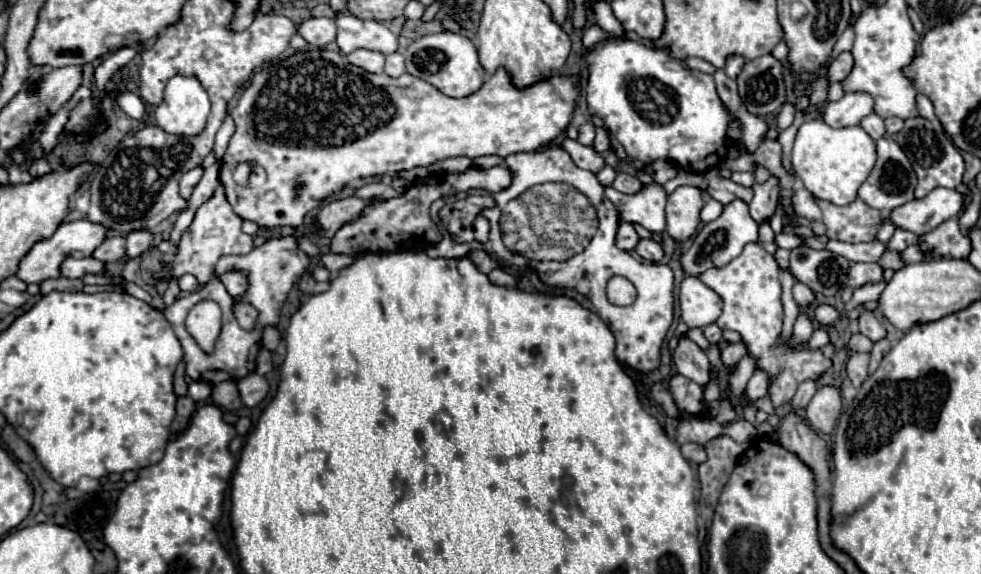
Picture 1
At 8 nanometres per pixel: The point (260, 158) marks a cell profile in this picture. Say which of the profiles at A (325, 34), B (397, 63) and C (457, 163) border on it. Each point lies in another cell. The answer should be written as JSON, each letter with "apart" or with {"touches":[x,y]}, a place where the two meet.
{"A":{"touches":[319,47]},"B":{"touches":[392,76]},"C":{"touches":[455,156]}}

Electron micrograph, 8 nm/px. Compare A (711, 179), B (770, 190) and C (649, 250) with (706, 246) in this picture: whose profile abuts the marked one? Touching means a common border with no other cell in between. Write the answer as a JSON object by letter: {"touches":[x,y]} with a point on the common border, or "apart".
{"A":{"touches":[737,198]},"B":{"touches":[751,215]},"C":"apart"}

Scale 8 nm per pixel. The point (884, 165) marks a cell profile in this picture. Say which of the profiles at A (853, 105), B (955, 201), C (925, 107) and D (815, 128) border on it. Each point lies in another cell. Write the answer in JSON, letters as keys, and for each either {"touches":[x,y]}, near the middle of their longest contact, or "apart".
{"A":"apart","B":{"touches":[899,205]},"C":"apart","D":{"touches":[871,169]}}

